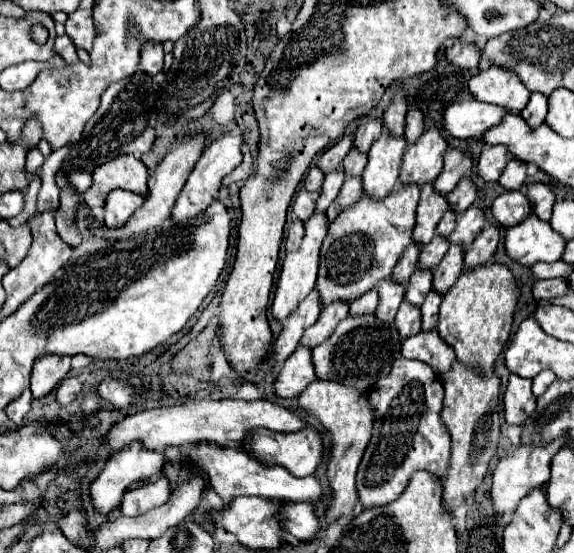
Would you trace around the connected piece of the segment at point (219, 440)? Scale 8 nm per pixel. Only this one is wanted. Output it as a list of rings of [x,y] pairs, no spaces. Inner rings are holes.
[[[200,399],[200,401],[186,401],[176,407],[160,407],[160,409],[148,409],[148,411],[138,411],[134,415],[126,415],[110,429],[106,441],[112,451],[120,451],[120,447],[126,447],[136,439],[140,439],[150,449],[164,449],[168,445],[186,447],[190,443],[200,443],[200,441],[228,445],[232,441],[244,439],[252,429],[258,427],[266,427],[272,431],[298,431],[306,427],[306,419],[296,415],[292,409],[272,403],[268,399],[252,399],[252,401]]]

